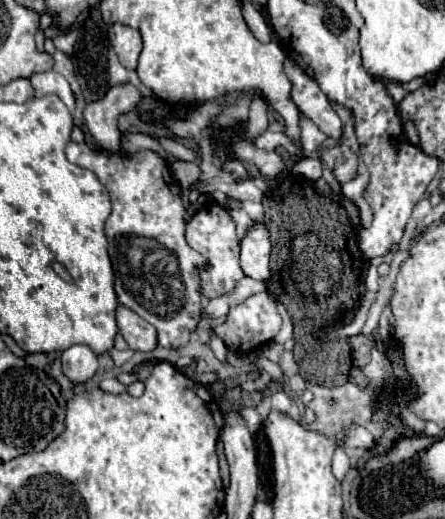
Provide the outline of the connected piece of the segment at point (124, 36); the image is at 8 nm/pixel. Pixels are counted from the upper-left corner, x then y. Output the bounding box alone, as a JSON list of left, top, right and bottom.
[109,24,141,70]

